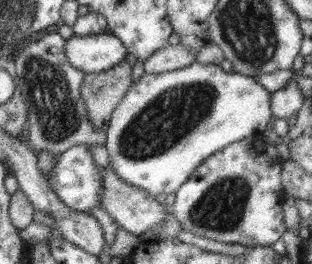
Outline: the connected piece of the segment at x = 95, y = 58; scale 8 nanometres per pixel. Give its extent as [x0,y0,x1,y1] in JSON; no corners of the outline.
[65,35,125,74]

